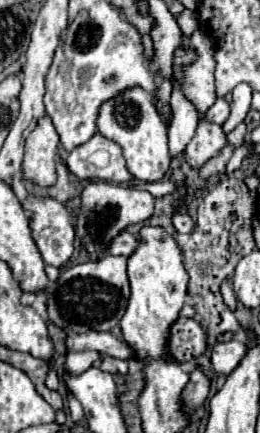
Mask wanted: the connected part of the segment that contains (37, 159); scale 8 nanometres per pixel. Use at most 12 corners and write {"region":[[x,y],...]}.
{"region":[[48,115],[26,139],[22,175],[38,187],[56,183],[60,141]]}

